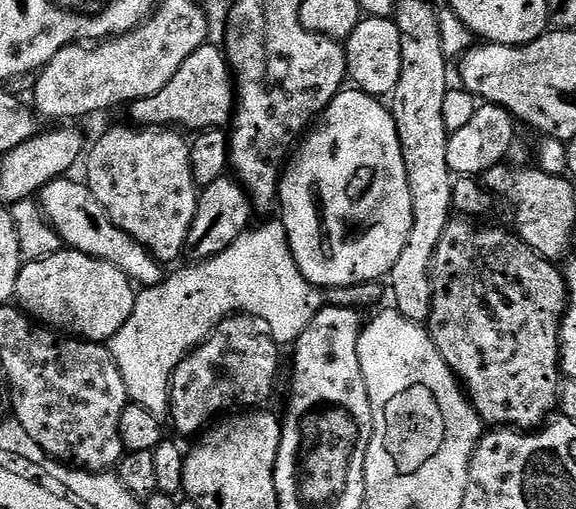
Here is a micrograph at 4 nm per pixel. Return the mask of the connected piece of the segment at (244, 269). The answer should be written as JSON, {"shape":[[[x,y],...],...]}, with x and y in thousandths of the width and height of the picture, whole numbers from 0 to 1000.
{"shape":[[[477,434],[477,438],[457,438],[438,444],[434,450],[424,450],[410,470],[405,472],[387,493],[375,493],[372,501],[365,505],[347,507],[347,517],[339,517],[333,525],[318,525],[313,532],[304,532],[292,538],[276,556],[267,556],[262,562],[250,562],[247,570],[236,578],[234,597],[231,599],[231,611],[224,615],[224,623],[201,654],[189,668],[189,680],[193,684],[193,697],[203,709],[203,717],[210,725],[214,743],[220,749],[224,762],[224,776],[229,786],[248,788],[253,786],[253,776],[262,776],[267,768],[288,770],[297,758],[297,737],[304,731],[304,719],[311,715],[313,705],[319,697],[326,695],[328,684],[349,674],[359,660],[372,648],[375,635],[380,635],[389,623],[399,621],[403,615],[427,615],[431,619],[441,619],[443,625],[457,629],[462,635],[464,644],[470,648],[472,658],[479,660],[486,676],[503,676],[507,670],[517,666],[523,652],[533,644],[533,637],[538,635],[540,625],[547,621],[550,609],[550,593],[547,595],[547,578],[550,578],[549,566],[536,554],[535,548],[526,542],[523,528],[516,521],[516,513],[509,505],[505,495],[505,483],[498,472],[498,452],[490,442],[490,436]]]}

